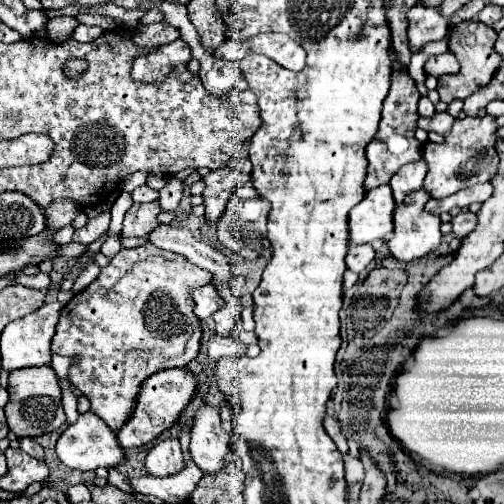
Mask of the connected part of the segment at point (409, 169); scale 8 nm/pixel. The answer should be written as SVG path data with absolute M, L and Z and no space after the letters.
M424 159L414 161L414 163L408 163L406 167L402 167L402 169L390 179L390 187L392 187L392 191L394 191L396 203L402 203L402 199L404 199L410 191L420 189L424 177L426 177L426 161L424 161Z

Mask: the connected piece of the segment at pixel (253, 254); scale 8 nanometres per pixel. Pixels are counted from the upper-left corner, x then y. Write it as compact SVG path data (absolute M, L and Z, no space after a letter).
M232 195L222 219L218 221L218 241L240 253L244 259L258 259L270 247L266 237L266 215L270 203L266 199L240 199Z

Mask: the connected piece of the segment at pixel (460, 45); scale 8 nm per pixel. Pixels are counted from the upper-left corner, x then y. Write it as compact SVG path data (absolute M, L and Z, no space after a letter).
M462 21L454 27L452 37L450 37L450 51L458 57L460 61L460 71L456 75L446 75L438 79L438 93L440 101L450 103L454 99L466 99L470 93L478 91L480 87L488 85L494 71L500 67L502 57L494 51L494 43L498 39L498 33L482 23L482 21Z

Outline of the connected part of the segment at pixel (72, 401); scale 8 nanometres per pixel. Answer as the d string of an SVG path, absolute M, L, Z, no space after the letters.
M66 385L62 389L62 401L64 401L64 413L68 417L68 423L74 423L78 419L78 411L76 411L76 395L70 391L70 387Z

